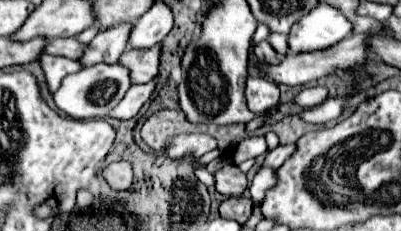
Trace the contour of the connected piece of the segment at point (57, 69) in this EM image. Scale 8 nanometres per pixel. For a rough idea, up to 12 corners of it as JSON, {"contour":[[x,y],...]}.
{"contour":[[43,54],[49,90],[55,92],[67,74],[83,70],[79,60]]}

